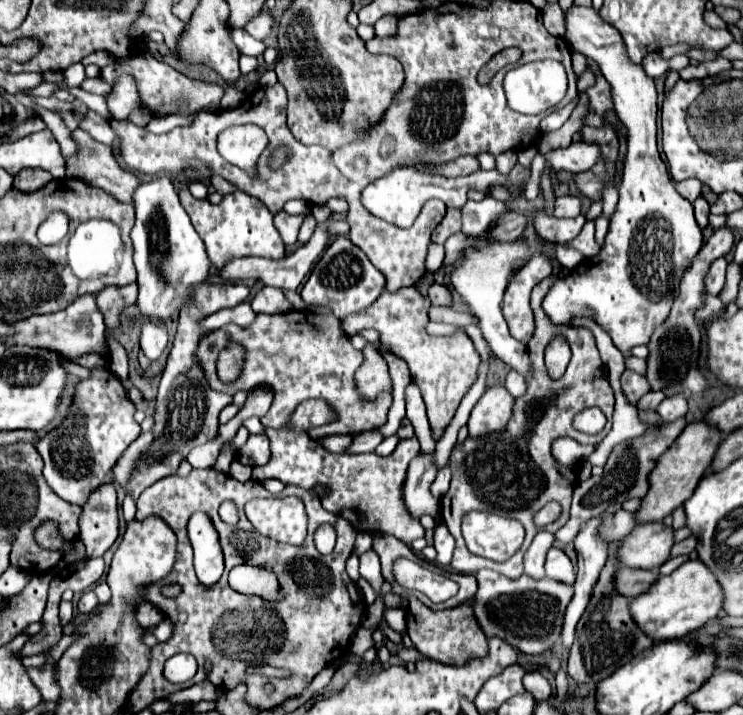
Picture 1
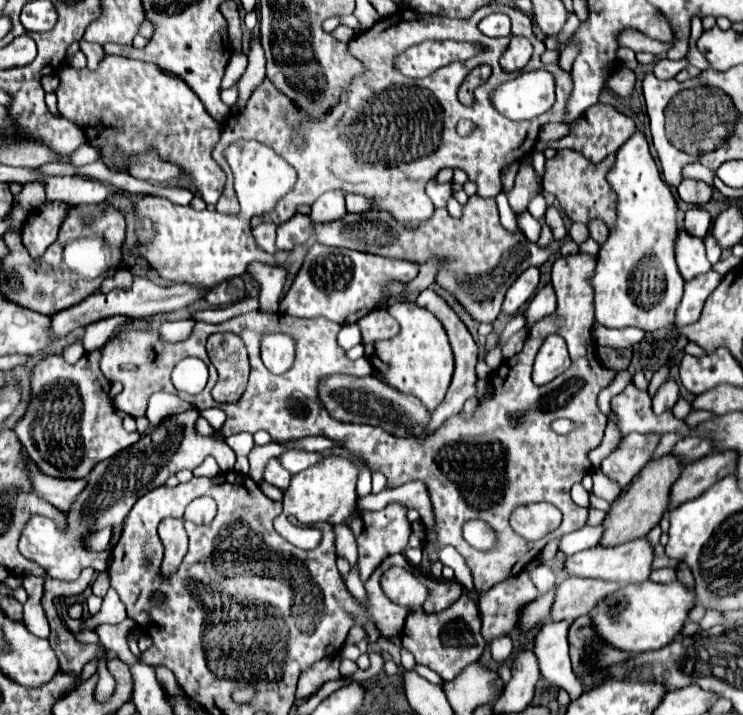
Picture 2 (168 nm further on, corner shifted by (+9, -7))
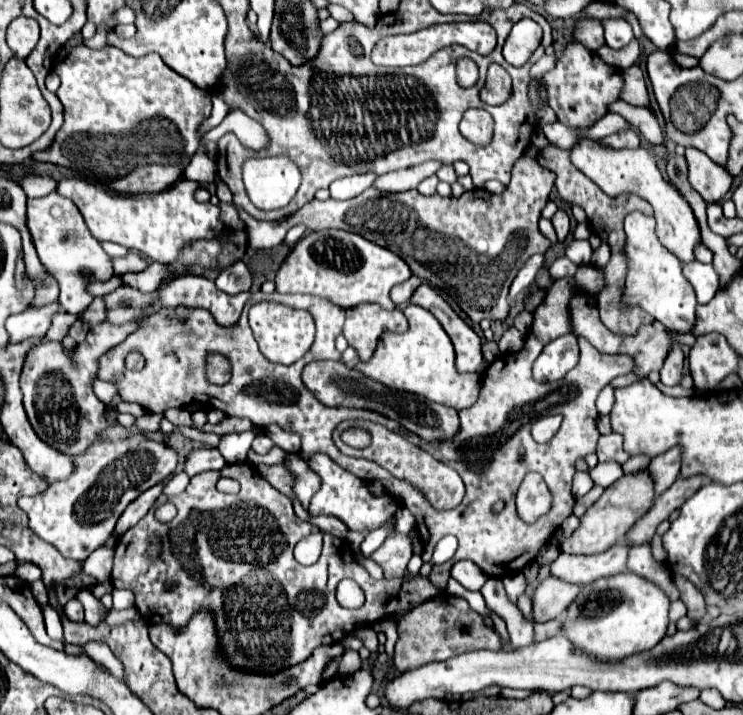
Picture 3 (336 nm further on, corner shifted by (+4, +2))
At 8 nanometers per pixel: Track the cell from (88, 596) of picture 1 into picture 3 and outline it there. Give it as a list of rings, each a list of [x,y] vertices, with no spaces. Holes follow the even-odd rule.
[[[74,597],[64,605],[64,613],[70,621],[84,621],[84,611],[82,611],[82,603]]]

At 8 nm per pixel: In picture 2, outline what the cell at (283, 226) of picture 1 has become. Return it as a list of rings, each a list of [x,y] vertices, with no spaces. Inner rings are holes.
[[[259,224],[253,228],[253,238],[255,238],[257,246],[261,246],[269,254],[273,254],[277,250],[275,248],[275,230],[277,230],[277,226],[273,226],[273,224]]]

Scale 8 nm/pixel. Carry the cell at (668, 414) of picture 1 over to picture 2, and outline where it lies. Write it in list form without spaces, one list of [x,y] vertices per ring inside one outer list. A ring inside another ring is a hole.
[[[667,380],[659,386],[659,390],[653,396],[653,410],[655,414],[661,414],[665,410],[671,410],[679,398],[679,384],[675,380]]]

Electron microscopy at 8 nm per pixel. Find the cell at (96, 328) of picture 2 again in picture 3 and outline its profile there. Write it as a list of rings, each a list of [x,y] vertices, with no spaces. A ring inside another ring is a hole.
[[[56,191],[44,197],[28,199],[28,229],[42,265],[60,285],[58,301],[62,309],[80,319],[94,299],[88,293],[90,281],[108,281],[114,275],[110,257],[104,253],[102,245],[90,235],[78,207]]]

